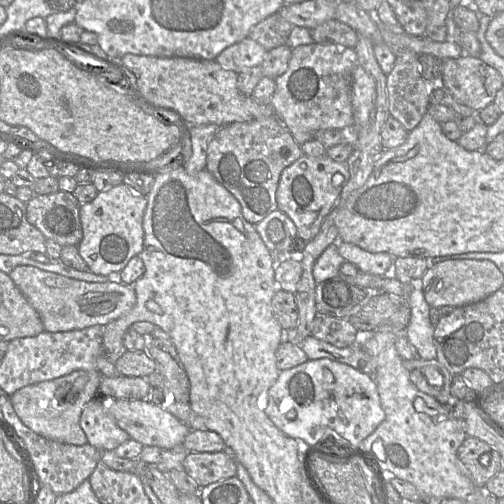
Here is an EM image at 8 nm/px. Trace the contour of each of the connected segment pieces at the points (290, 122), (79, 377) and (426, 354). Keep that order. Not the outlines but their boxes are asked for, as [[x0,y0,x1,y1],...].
[[270,42,358,146],[10,370,102,446],[404,281,437,360]]

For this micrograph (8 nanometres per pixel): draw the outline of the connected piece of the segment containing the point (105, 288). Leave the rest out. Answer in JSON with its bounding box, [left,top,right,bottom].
[9,265,136,332]

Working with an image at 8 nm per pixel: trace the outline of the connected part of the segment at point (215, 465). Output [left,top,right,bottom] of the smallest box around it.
[183,452,237,488]

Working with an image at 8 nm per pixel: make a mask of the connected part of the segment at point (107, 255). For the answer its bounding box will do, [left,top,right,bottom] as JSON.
[77,183,147,276]

